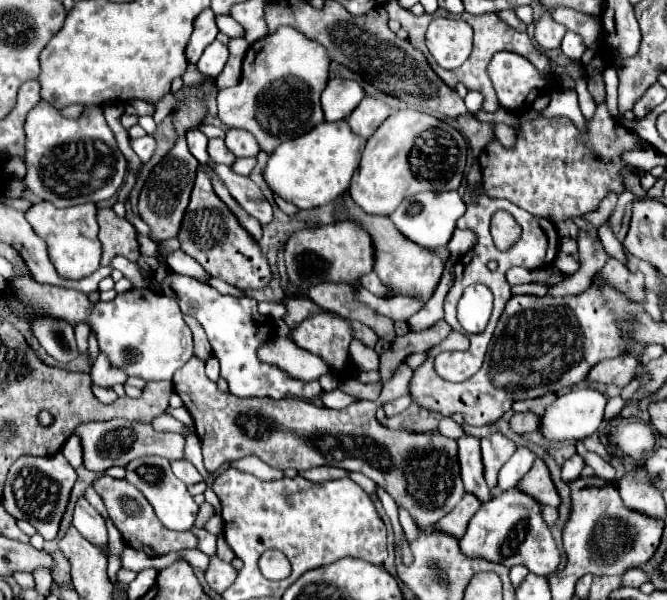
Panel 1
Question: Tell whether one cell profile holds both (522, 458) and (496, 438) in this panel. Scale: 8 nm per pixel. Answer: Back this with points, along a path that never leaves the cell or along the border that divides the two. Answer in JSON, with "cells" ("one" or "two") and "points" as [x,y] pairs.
{"cells":"two","points":[[497,491],[499,471],[513,456],[517,447]]}

